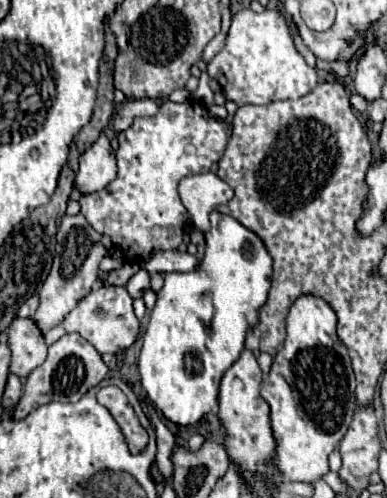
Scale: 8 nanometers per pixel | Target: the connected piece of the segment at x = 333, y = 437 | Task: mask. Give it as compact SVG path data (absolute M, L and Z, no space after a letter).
M302 296L298 298L290 314L286 318L286 342L282 350L276 354L272 362L272 370L262 384L262 398L270 406L270 426L276 440L274 452L274 466L282 474L286 482L310 482L324 478L328 468L328 456L332 450L338 448L340 440L344 438L354 412L356 412L356 380L350 366L350 358L346 346L336 336L336 314L334 310L316 296Z

